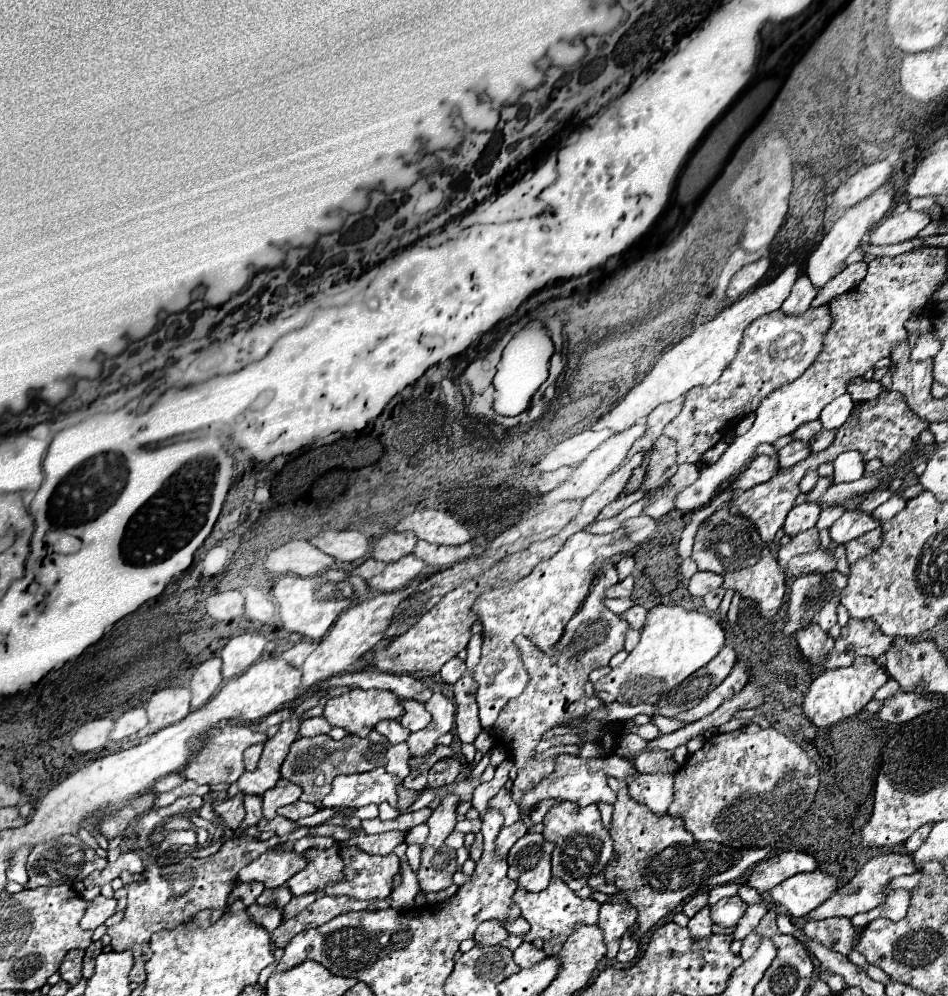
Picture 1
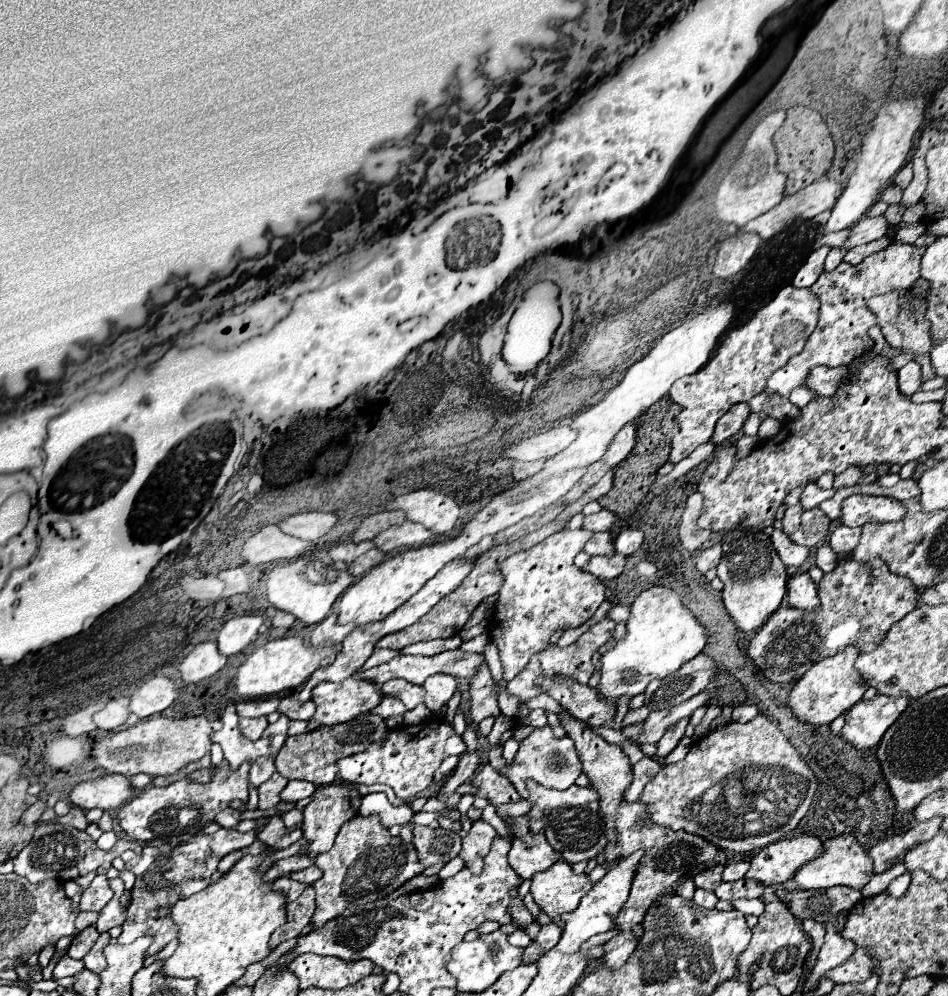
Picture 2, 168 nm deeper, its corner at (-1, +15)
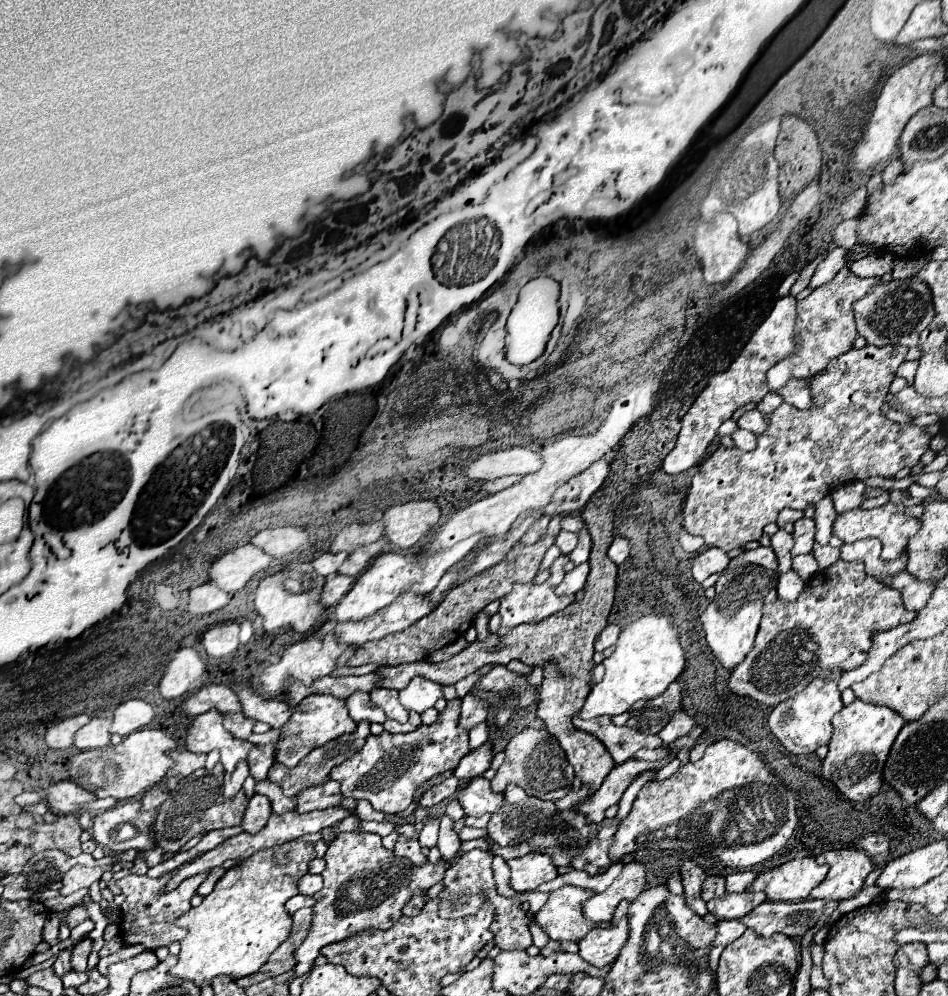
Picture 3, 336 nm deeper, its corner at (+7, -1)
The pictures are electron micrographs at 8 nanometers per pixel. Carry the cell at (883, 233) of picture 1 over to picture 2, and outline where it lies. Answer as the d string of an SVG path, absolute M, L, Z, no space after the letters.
M877 216L877 218L861 218L853 228L849 238L843 242L841 250L851 250L855 246L879 240L881 236L887 234L889 222L885 220L885 216Z

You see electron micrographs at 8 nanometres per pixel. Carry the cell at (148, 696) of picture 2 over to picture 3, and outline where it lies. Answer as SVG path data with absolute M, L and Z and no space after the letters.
M127 700L119 704L113 716L111 732L119 736L129 736L131 732L137 732L145 728L155 716L155 708L145 700Z

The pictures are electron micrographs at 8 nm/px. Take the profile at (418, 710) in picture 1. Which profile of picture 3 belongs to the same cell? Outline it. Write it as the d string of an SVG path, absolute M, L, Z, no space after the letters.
M375 688L375 692L371 692L371 702L377 704L379 708L383 708L387 718L393 718L393 720L399 720L399 722L407 722L409 720L409 712L399 702L399 692L397 690Z

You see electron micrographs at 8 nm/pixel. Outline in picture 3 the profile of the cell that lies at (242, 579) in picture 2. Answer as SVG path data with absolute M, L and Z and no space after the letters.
M203 584L199 588L189 590L187 598L187 610L191 614L211 614L215 610L221 610L229 602L229 594L225 590L219 590L215 584Z

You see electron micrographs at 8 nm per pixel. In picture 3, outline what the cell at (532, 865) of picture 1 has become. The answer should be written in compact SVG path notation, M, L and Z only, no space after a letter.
M525 854L521 858L509 860L511 866L511 888L513 890L535 890L539 884L557 878L557 866L547 854Z

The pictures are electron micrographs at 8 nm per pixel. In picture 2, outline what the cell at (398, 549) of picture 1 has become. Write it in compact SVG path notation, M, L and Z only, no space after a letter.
M393 510L393 512L377 512L373 516L367 516L357 526L357 530L353 532L353 542L373 540L381 530L385 530L389 526L395 526L395 524L401 524L403 520L405 520L405 514L399 512L399 510Z

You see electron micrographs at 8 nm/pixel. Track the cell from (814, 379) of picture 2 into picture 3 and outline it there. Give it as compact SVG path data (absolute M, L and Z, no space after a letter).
M789 380L781 390L779 394L783 396L783 400L787 404L793 404L795 408L799 410L807 410L811 408L813 404L813 396L811 396L811 384L809 380Z

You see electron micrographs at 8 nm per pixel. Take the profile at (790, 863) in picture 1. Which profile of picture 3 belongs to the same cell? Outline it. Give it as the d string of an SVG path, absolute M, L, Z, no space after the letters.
M811 856L793 858L793 860L789 860L777 868L759 872L759 876L753 880L753 884L747 890L765 892L767 900L771 900L771 902L775 902L775 900L805 900L809 896L811 888L815 888L815 884L819 884L825 876L827 876L827 864L819 866L815 862L815 858L811 858Z

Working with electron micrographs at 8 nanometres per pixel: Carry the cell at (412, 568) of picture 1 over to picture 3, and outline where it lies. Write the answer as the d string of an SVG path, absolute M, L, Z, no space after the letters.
M335 574L331 578L327 578L323 594L321 594L321 604L323 606L333 606L337 604L353 586L355 578L353 576L345 576L345 574Z

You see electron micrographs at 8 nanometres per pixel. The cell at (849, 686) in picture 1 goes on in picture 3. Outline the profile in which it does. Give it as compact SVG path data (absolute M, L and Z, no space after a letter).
M839 668L823 670L805 690L795 694L795 698L787 698L785 702L773 708L773 712L769 714L769 728L789 752L799 756L813 754L819 746L831 740L831 734L833 734L831 718L843 708L841 692L837 688L839 678L841 678Z

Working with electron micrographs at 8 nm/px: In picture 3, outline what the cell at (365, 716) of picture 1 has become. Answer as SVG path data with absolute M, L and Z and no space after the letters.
M307 696L293 712L291 716L291 724L287 724L287 728L281 728L281 736L283 740L277 744L275 748L275 762L281 762L285 766L295 766L303 756L307 756L311 750L323 746L325 742L345 734L345 732L355 732L357 724L355 720L351 720L347 706L343 700L335 698L335 696Z

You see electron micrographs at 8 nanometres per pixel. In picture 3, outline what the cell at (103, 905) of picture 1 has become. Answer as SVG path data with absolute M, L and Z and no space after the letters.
M79 904L79 906L75 906L75 908L69 910L69 914L67 914L67 918L65 918L65 924L67 924L69 928L75 928L77 924L81 924L81 922L87 920L87 918L89 918L87 908L85 908L83 904Z

